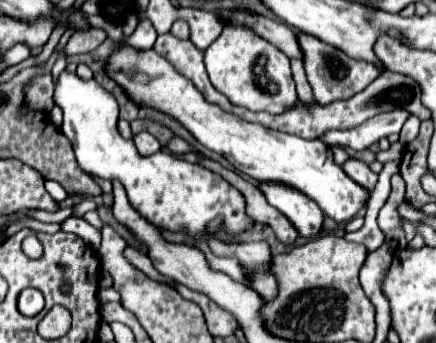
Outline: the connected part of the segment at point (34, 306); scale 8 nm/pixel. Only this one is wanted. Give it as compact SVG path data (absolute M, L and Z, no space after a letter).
M25 288L17 298L17 310L23 316L37 316L43 310L43 294L37 288Z

